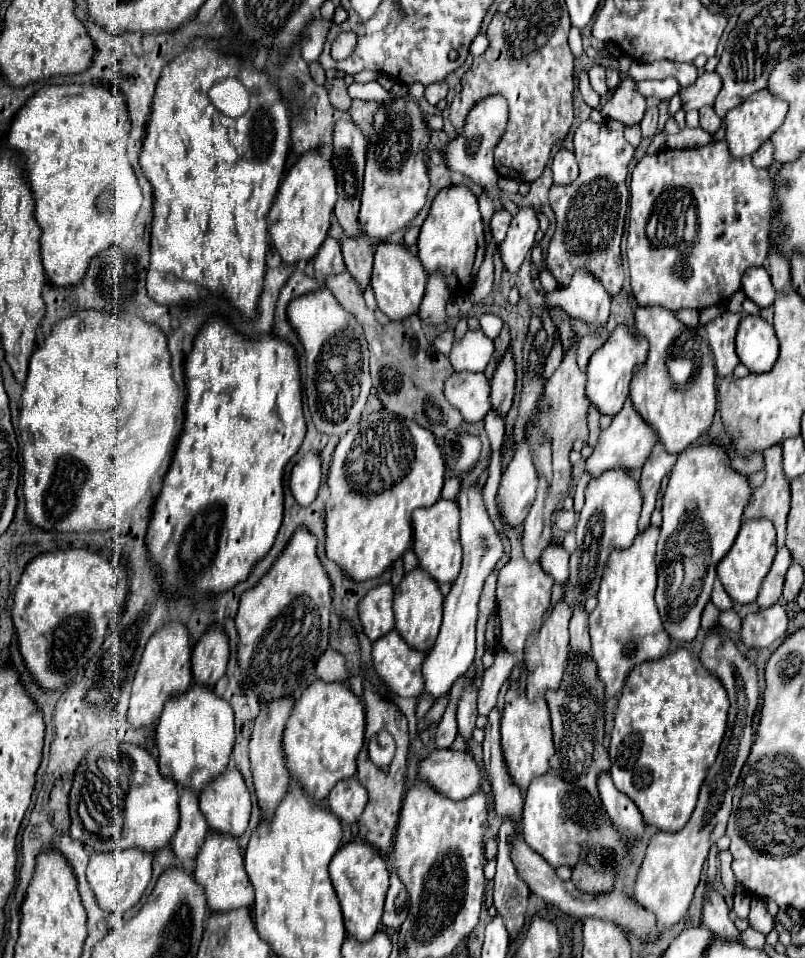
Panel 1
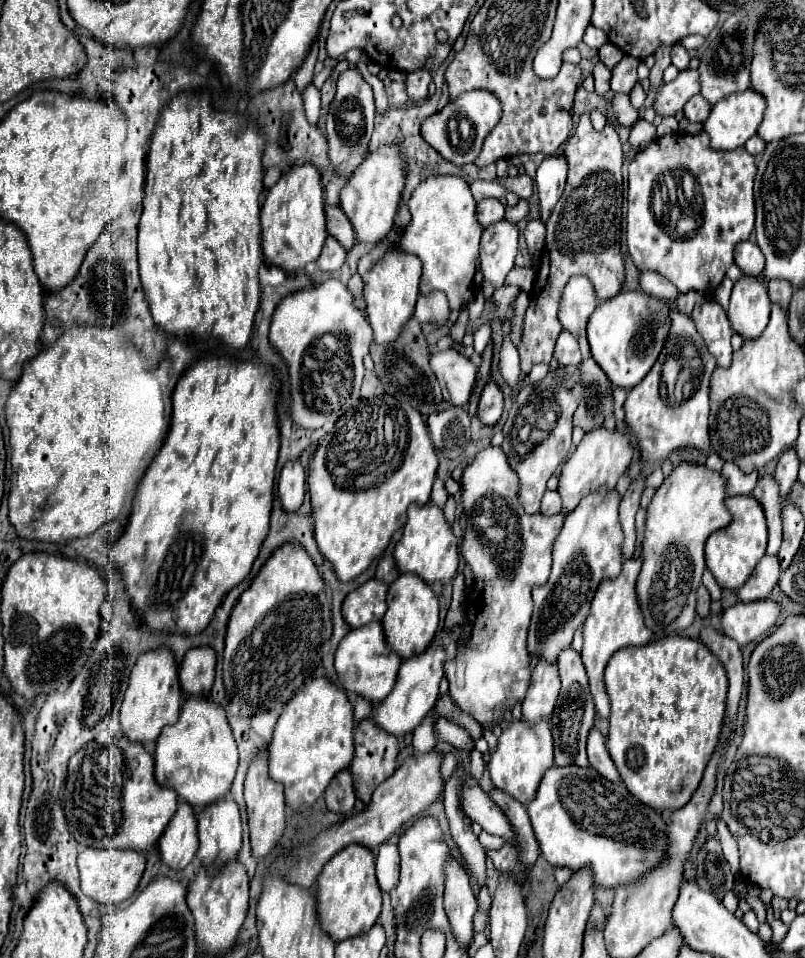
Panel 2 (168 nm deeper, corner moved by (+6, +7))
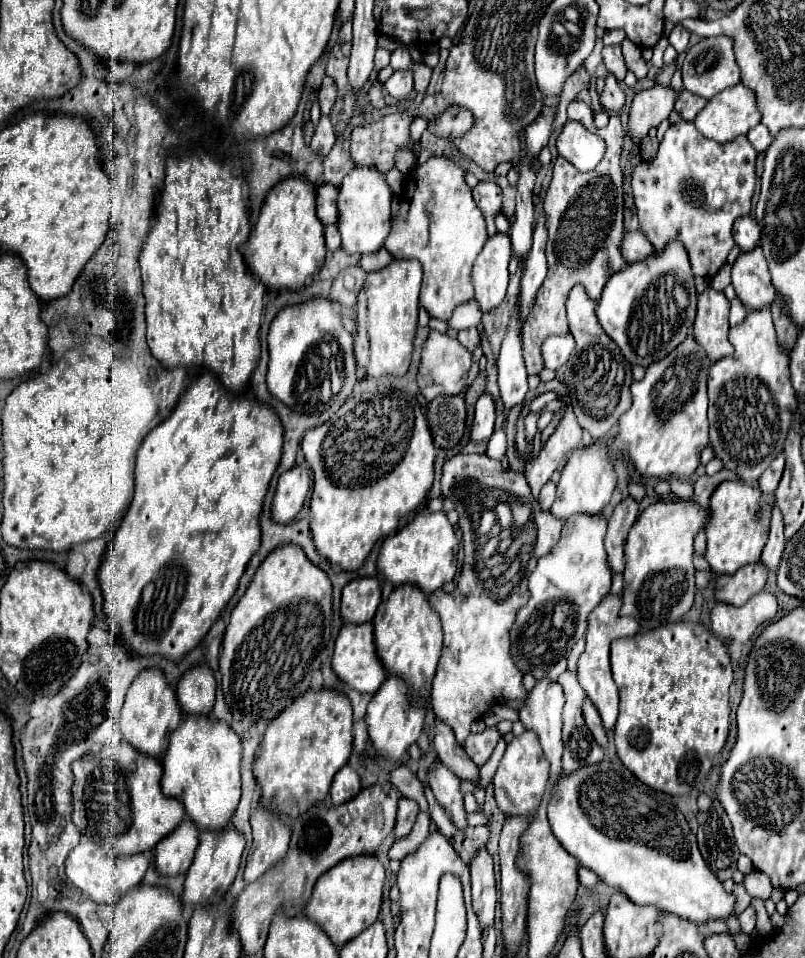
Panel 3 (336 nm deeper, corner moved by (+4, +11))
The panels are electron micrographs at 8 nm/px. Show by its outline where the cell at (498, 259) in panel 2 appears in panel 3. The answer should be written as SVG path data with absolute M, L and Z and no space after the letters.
M497 233L489 237L477 261L473 263L471 281L475 287L475 301L483 313L495 309L505 297L509 281L507 271L509 259L511 259L509 237Z

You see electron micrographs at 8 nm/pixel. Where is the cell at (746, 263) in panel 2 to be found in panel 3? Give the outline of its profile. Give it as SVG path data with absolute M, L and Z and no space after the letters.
M751 215L739 217L733 225L733 239L741 251L749 251L759 243L759 225Z

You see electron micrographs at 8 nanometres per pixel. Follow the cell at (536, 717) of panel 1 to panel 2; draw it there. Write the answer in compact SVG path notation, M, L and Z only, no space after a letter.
M511 721L503 727L497 749L491 753L487 769L491 773L491 781L497 789L509 793L513 799L523 805L535 797L535 789L543 777L543 773L553 767L553 737L549 721L539 721L535 725L527 725L527 721Z

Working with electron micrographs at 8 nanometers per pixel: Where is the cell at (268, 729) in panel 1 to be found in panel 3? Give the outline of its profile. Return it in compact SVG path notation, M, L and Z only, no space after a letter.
M261 805L251 815L253 827L253 845L247 855L245 865L245 883L257 881L269 867L281 863L285 859L291 829L273 817L273 813L265 811Z

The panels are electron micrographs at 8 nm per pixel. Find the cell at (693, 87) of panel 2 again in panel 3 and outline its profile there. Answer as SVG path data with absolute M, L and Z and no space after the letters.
M663 85L643 89L635 95L627 125L633 143L641 143L641 139L647 137L651 127L659 125L663 119L669 117L677 95L679 91L673 91L671 87L663 87Z

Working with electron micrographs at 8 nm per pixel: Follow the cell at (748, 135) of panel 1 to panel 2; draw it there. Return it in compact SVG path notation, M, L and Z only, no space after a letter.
M747 89L741 93L731 93L727 97L723 97L719 103L713 105L709 119L705 121L705 131L711 137L711 147L713 149L737 149L743 147L747 143L747 139L751 139L761 121L763 121L763 113L765 113L767 101L763 101L761 93L755 93L755 89Z

